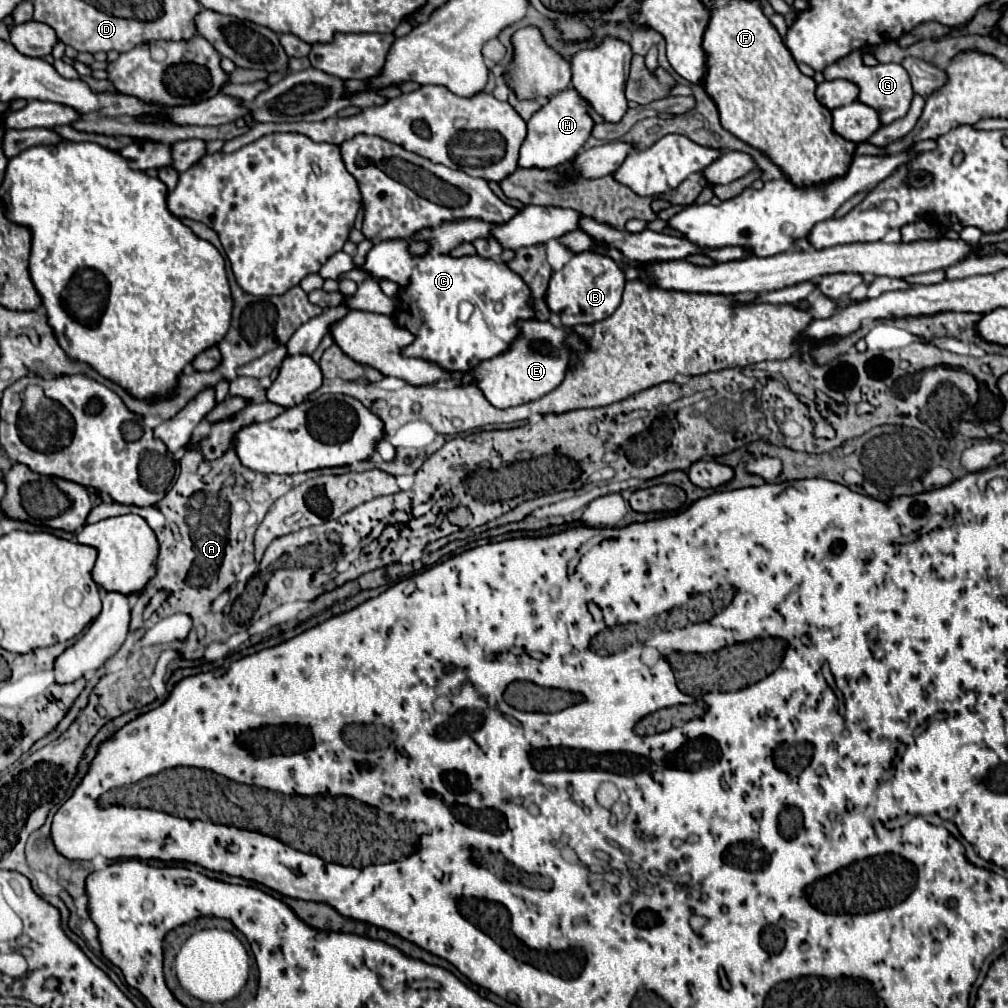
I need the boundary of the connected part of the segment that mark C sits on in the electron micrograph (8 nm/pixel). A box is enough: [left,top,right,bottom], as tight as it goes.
[395,254,533,372]

